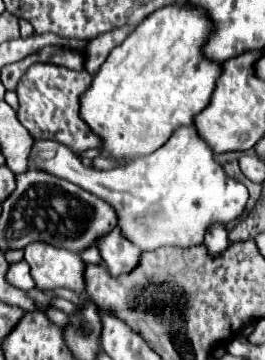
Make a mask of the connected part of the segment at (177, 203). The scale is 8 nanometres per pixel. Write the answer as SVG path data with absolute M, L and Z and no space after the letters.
M195 127L175 129L173 137L169 137L169 141L161 145L157 153L137 157L137 161L111 171L87 169L65 145L37 139L29 155L29 167L67 179L111 203L117 211L123 235L143 251L155 251L167 245L201 245L205 229L211 223L219 221L225 225L237 219L249 199L247 187L231 179L221 169L221 165L213 159L213 151L199 137Z

